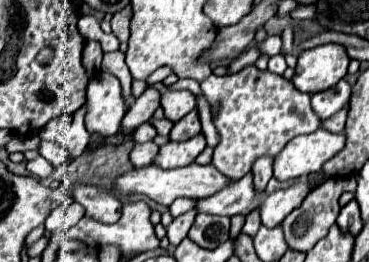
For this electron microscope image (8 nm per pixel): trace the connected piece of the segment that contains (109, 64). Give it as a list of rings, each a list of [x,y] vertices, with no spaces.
[[[114,51],[114,53],[104,53],[104,59],[102,59],[102,71],[108,71],[108,73],[114,73],[120,83],[122,83],[122,93],[126,97],[126,103],[132,105],[134,97],[130,97],[130,85],[126,83],[132,83],[132,75],[124,63],[124,53],[120,51]]]

